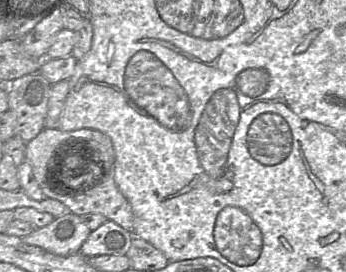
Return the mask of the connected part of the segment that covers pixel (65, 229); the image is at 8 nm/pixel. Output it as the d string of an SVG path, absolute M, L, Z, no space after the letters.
M69 213L55 218L47 226L36 228L27 236L22 237L22 240L48 253L69 256L80 252L90 232L80 216Z

